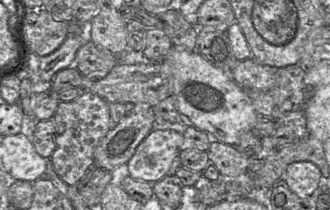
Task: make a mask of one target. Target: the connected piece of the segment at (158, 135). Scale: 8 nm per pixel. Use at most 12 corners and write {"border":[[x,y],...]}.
{"border":[[153,129],[118,174],[154,184],[179,166],[183,134]]}

